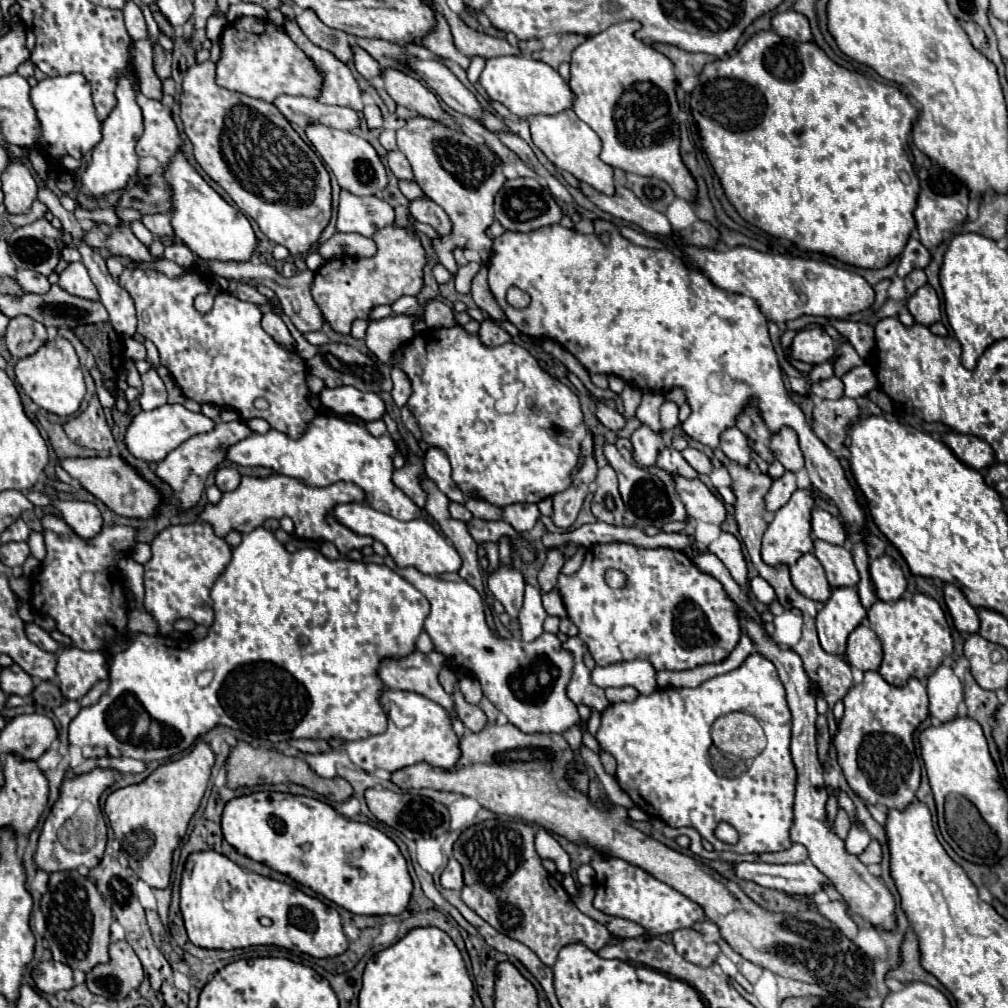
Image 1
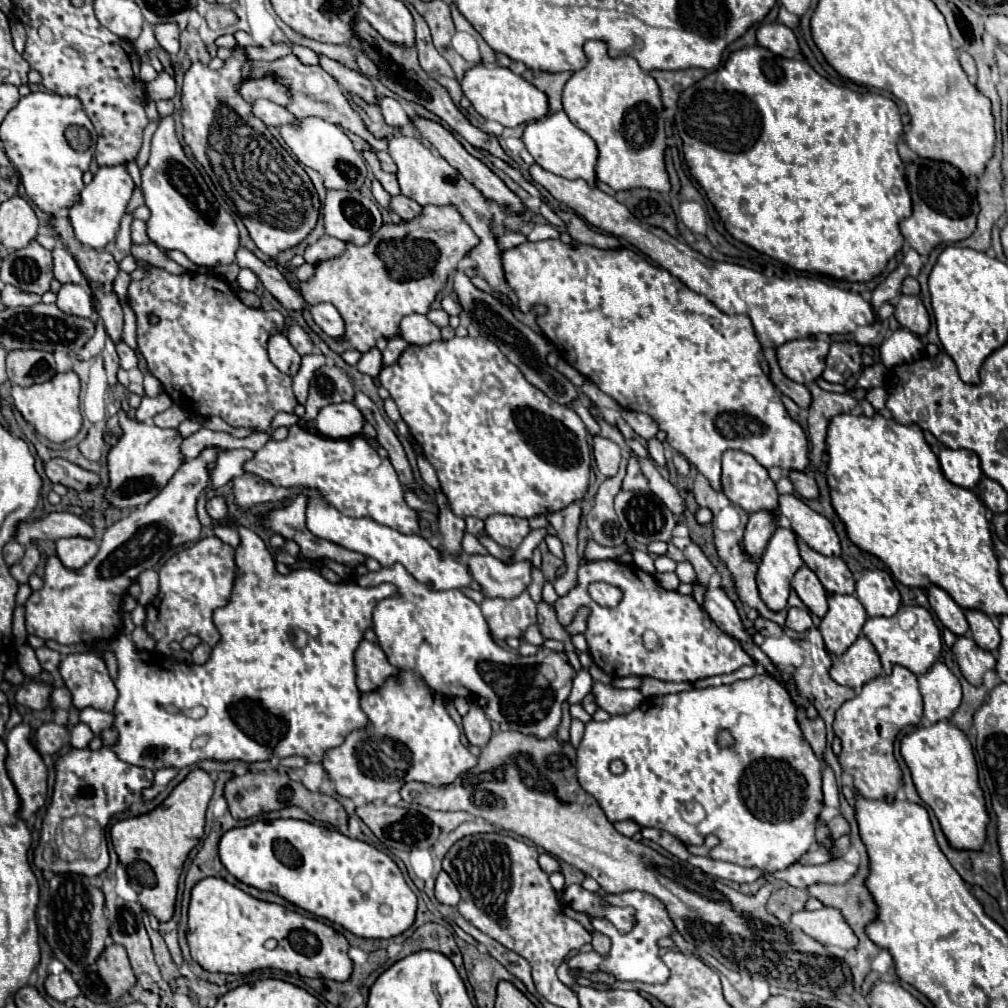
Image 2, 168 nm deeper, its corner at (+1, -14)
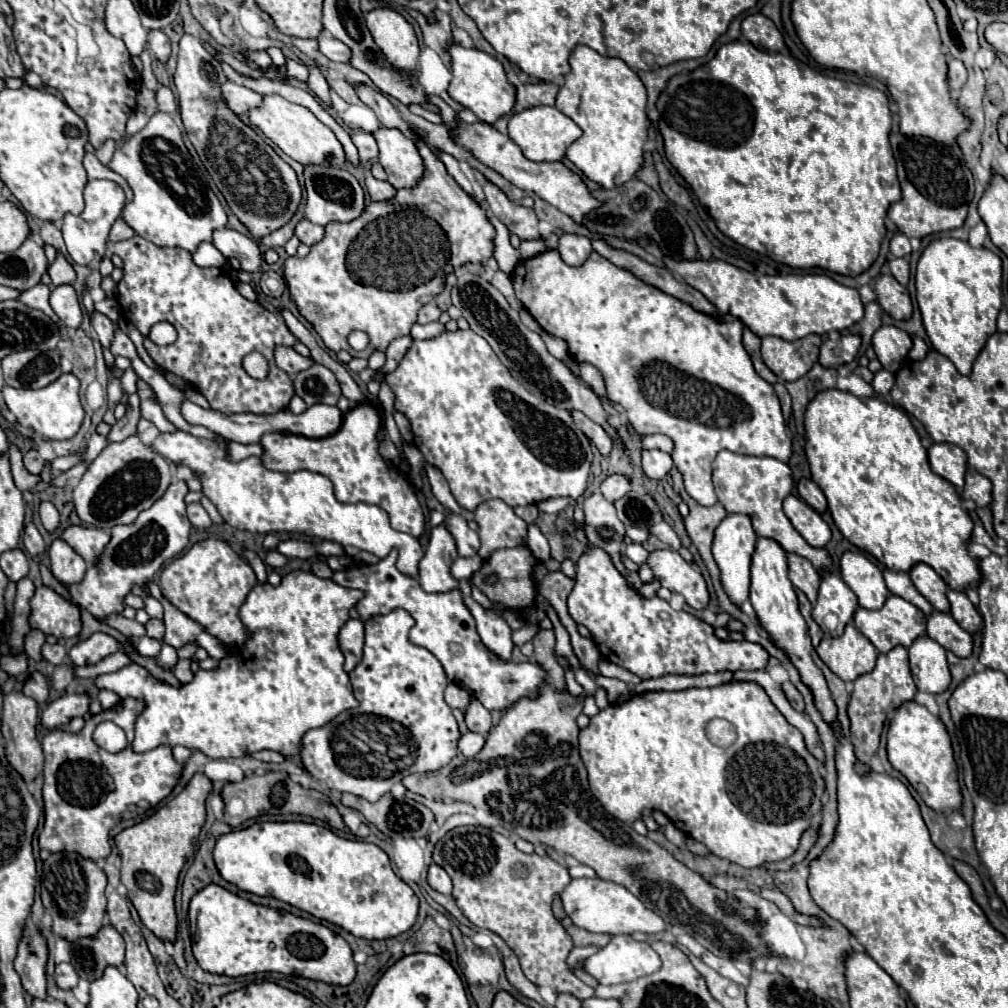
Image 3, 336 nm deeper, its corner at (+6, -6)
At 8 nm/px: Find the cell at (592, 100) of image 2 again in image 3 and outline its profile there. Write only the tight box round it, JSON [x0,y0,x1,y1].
[557,45,649,189]

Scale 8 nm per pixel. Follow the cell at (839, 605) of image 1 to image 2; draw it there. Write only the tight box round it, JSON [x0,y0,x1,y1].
[820,595,868,655]

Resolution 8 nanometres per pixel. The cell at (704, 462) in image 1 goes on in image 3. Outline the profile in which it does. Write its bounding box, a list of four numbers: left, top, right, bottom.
[641,435,673,453]

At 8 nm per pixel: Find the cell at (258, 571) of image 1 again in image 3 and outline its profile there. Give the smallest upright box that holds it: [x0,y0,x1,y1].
[95,571,363,757]

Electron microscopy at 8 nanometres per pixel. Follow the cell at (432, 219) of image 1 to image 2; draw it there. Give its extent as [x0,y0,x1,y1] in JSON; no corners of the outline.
[390,195,422,221]

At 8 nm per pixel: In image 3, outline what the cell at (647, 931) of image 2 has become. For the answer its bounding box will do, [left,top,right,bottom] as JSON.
[585,935,661,985]

